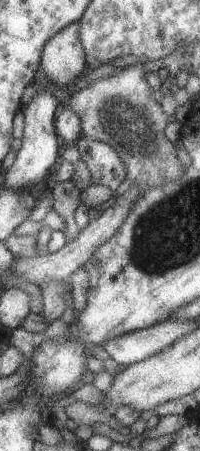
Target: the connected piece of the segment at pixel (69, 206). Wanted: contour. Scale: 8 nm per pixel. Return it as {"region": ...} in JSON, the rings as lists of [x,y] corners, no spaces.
{"region":[[[70,181],[52,184],[50,186],[52,196],[52,210],[63,218],[65,223],[65,241],[73,240],[78,235],[78,227],[74,221],[75,208],[80,204],[80,191]]]}

